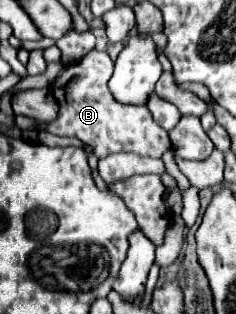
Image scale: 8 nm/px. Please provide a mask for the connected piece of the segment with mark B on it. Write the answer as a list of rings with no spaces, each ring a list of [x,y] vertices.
[[[96,49],[90,51],[82,61],[66,65],[52,83],[52,95],[60,105],[58,117],[48,123],[38,123],[32,117],[16,115],[16,127],[20,131],[48,131],[54,135],[78,137],[88,147],[92,147],[98,159],[110,153],[122,153],[122,151],[160,159],[166,151],[172,149],[168,133],[154,123],[148,107],[122,105],[112,97],[106,85],[106,81],[112,77],[112,69],[114,69],[114,63],[108,57],[108,53],[96,51]]]

